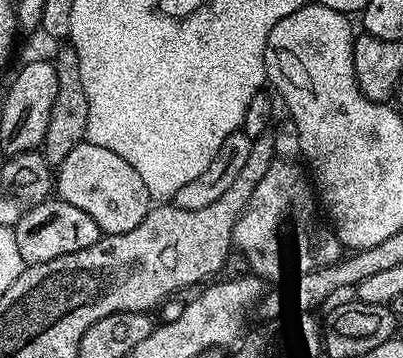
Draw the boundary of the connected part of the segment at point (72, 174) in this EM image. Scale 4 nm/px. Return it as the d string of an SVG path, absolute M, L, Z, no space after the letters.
M89 142L78 144L76 150L72 150L68 158L64 158L64 162L57 165L56 192L61 199L79 210L84 210L84 214L91 216L96 226L100 226L100 230L108 236L136 230L136 226L144 222L152 207L148 186L144 186L144 178L140 178L140 174L136 174L136 170L132 170L132 166L128 166L128 162L120 158L120 154L112 154L112 150L104 150L104 146L96 146Z

